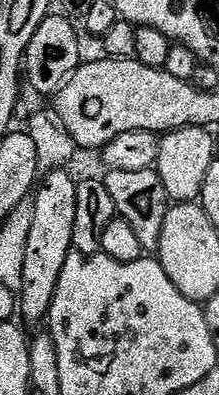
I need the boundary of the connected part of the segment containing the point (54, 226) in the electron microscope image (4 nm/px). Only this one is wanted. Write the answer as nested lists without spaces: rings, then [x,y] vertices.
[[[64,169],[51,172],[42,178],[33,192],[33,225],[29,225],[29,233],[25,236],[27,243],[23,247],[23,292],[17,295],[17,311],[22,322],[40,323],[46,320],[49,309],[53,305],[53,297],[57,293],[57,281],[61,281],[61,269],[65,269],[65,261],[73,250],[73,224],[77,222],[77,189],[79,183],[70,175],[71,171]]]

